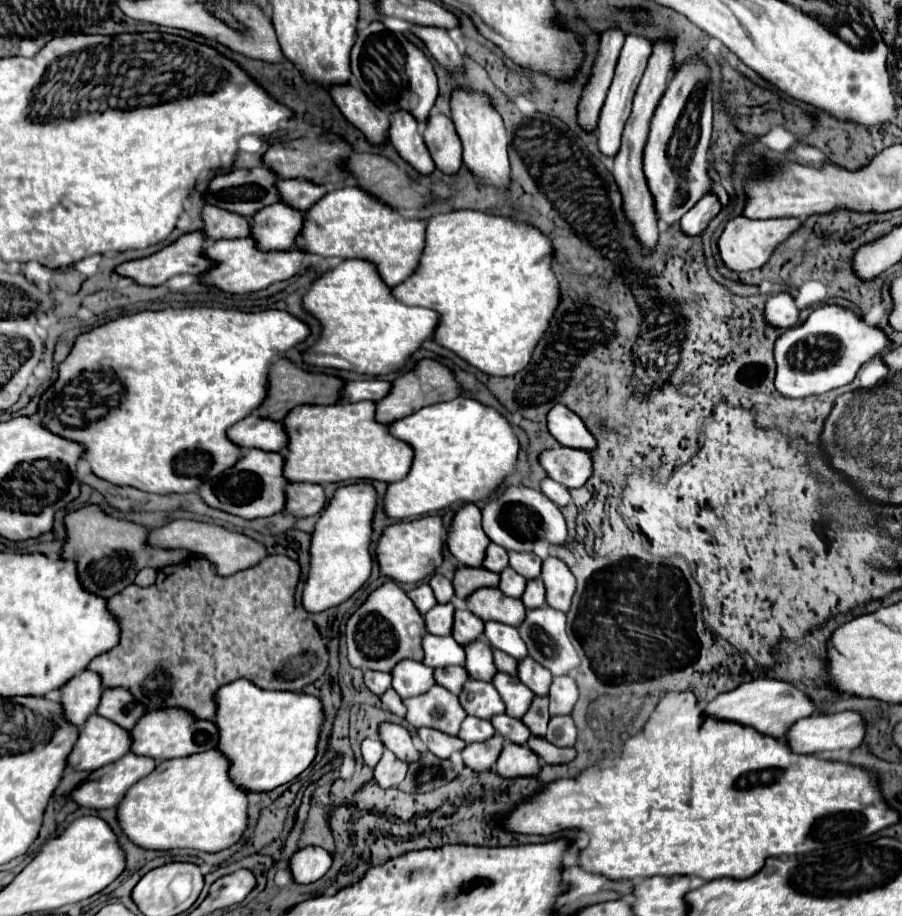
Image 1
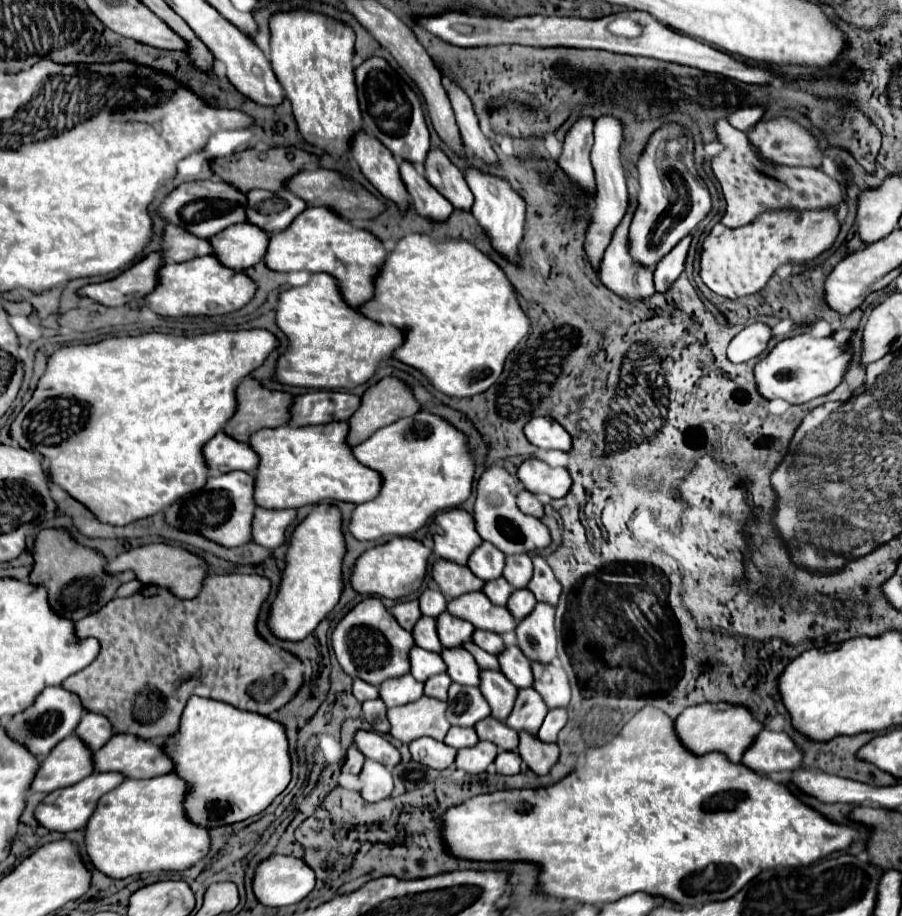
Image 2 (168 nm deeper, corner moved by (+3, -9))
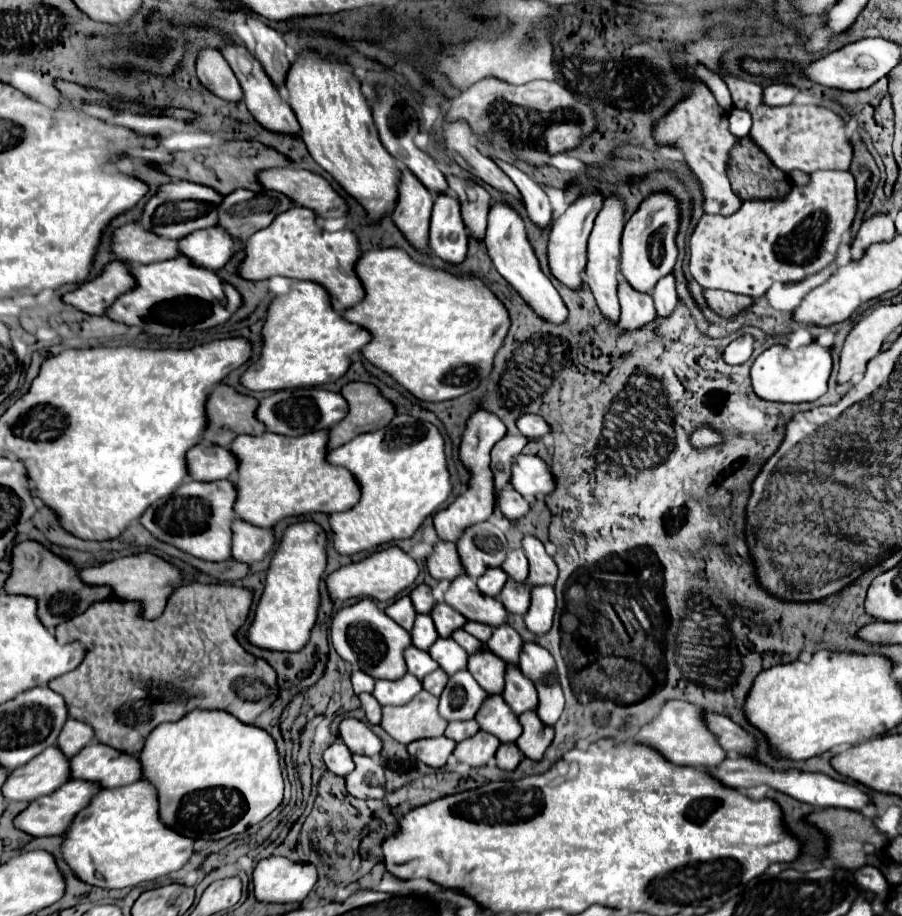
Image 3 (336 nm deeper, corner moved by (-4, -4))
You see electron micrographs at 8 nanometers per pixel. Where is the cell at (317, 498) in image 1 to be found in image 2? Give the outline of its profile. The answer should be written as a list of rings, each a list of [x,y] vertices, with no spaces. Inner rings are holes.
[[[257,509],[255,521],[251,523],[251,541],[265,547],[265,549],[277,549],[285,541],[285,529],[295,519],[295,509],[283,509],[283,511],[269,511],[269,509]]]

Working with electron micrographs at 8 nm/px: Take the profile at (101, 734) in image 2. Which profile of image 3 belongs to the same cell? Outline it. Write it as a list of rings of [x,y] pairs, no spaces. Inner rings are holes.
[[[70,718],[66,722],[66,728],[62,728],[62,734],[58,738],[58,746],[70,758],[76,752],[80,752],[82,748],[86,748],[88,744],[92,744],[92,742],[96,742],[94,728],[90,724],[84,724],[80,720],[74,720],[74,718]]]

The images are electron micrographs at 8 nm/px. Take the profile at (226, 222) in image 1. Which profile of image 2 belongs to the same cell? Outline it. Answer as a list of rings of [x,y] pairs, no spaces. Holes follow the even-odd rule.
[[[165,225],[163,243],[165,243],[165,247],[161,249],[161,257],[165,263],[169,263],[169,261],[183,263],[183,261],[213,253],[207,239],[199,239],[177,225]]]

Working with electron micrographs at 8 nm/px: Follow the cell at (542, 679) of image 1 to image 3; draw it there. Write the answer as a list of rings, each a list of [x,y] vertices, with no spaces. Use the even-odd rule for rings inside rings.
[[[502,624],[502,626],[494,628],[492,638],[486,642],[490,652],[494,652],[506,664],[514,664],[514,666],[518,666],[522,644],[524,644],[524,640],[510,624]]]

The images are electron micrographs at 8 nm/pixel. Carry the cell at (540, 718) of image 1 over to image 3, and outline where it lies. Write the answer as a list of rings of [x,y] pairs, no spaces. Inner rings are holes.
[[[520,668],[506,670],[506,692],[502,694],[502,698],[518,716],[524,712],[536,710],[540,704],[536,686],[526,676],[522,676]]]

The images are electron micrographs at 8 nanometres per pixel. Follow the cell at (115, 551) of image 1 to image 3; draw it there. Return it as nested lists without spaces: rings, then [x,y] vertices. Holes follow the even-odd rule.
[[[26,540],[26,542],[16,544],[12,554],[14,554],[12,574],[4,590],[10,594],[24,594],[24,596],[38,598],[38,618],[42,620],[42,624],[46,624],[48,630],[56,628],[60,622],[80,616],[82,612],[86,612],[86,608],[90,608],[90,604],[102,602],[112,596],[110,586],[86,584],[80,578],[80,570],[72,562],[56,556],[54,552],[50,552],[44,544],[36,540]]]

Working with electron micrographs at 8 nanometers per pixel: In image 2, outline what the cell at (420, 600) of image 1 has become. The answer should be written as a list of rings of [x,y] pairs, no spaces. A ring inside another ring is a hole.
[[[403,601],[403,603],[397,603],[393,609],[391,609],[391,615],[399,621],[399,625],[407,631],[413,629],[413,625],[417,623],[417,619],[421,617],[421,611],[419,611],[419,601]]]

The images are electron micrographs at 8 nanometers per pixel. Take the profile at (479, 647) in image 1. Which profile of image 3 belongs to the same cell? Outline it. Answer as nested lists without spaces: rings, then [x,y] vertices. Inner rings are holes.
[[[438,638],[430,646],[428,652],[430,652],[430,656],[434,656],[434,660],[438,660],[438,664],[442,666],[442,670],[446,670],[450,676],[468,668],[470,654],[456,640]]]

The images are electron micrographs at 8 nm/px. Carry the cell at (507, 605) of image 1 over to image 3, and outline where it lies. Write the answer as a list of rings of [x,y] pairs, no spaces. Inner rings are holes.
[[[466,574],[456,578],[450,584],[448,592],[444,594],[444,600],[448,606],[458,610],[468,620],[490,624],[492,628],[496,628],[498,624],[504,624],[506,616],[508,616],[504,604],[498,598],[484,596],[478,590],[476,582]]]

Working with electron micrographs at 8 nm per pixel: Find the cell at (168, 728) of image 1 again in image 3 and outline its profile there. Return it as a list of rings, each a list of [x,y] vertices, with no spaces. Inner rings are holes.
[[[94,742],[70,760],[72,778],[96,780],[102,788],[118,788],[142,780],[144,768],[138,756],[120,752],[108,744]]]

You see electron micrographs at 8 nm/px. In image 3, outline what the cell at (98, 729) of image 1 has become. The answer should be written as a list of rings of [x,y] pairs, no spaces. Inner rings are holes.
[[[50,746],[46,752],[38,754],[24,768],[16,768],[2,792],[6,800],[26,800],[32,802],[42,794],[50,794],[70,780],[70,758],[58,748]]]

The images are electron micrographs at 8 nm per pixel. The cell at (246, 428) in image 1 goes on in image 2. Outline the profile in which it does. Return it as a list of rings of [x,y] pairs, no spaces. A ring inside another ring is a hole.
[[[217,433],[207,445],[203,445],[203,459],[207,459],[207,469],[211,473],[253,473],[257,467],[255,451],[247,443],[237,443],[225,433]]]

